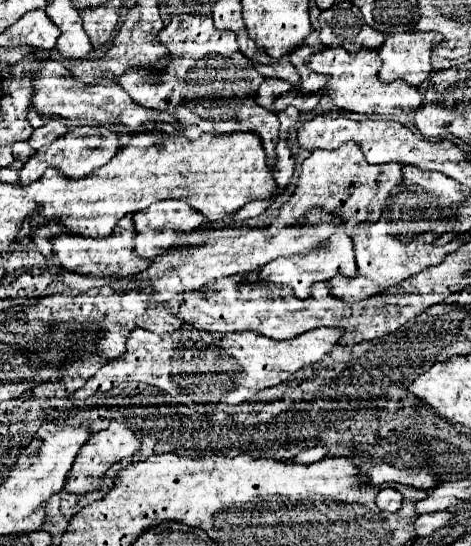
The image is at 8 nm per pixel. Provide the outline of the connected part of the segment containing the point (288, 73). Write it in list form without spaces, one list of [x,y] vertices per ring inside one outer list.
[[[286,59],[286,61],[276,61],[270,65],[256,65],[256,69],[264,75],[264,77],[278,77],[284,79],[288,83],[292,83],[292,87],[296,89],[300,85],[300,73],[296,71],[296,67]]]

